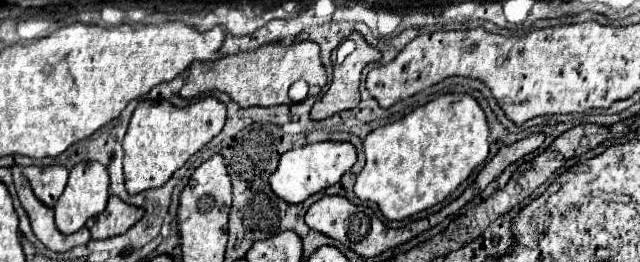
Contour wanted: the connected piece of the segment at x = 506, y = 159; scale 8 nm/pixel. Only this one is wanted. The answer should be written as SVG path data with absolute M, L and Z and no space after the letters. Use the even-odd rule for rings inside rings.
M539 132L539 134L531 134L531 136L523 138L523 140L519 140L515 144L499 148L499 152L493 156L493 160L487 162L485 168L479 172L479 176L475 180L477 186L483 186L483 190L485 190L487 184L493 182L509 164L513 164L513 162L521 160L523 156L535 152L543 144L543 140L545 140L545 134Z

